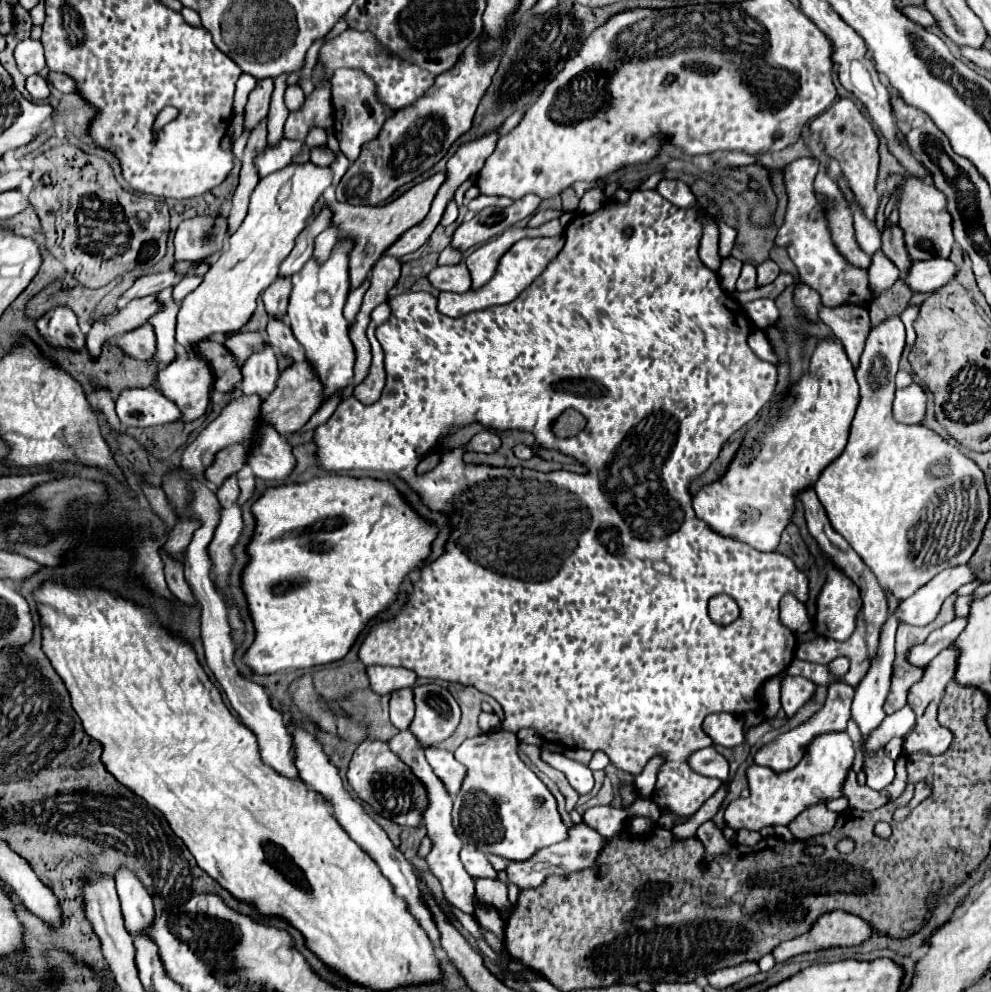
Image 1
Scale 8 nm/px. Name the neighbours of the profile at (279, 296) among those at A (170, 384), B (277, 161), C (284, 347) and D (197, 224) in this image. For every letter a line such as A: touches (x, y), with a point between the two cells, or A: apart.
A: apart
B: apart
C: touches (276, 319)
D: apart

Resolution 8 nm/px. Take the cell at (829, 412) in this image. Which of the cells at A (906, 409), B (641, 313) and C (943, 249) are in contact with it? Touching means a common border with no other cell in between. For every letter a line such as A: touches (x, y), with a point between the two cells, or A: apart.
A: apart
B: touches (722, 534)
C: apart

